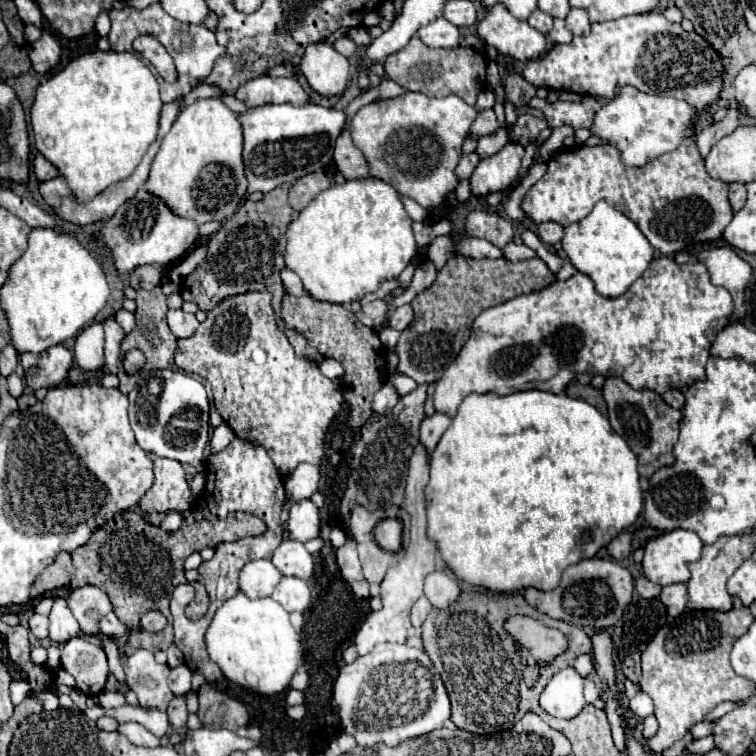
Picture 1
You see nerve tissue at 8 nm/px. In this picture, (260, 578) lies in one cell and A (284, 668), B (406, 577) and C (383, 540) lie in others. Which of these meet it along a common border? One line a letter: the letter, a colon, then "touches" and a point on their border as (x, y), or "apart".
A: touches (250, 597)
B: apart
C: apart

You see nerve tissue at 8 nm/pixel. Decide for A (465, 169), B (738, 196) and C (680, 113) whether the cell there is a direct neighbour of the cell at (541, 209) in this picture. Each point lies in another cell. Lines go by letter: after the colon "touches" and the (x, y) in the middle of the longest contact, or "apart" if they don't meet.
A: apart
B: touches (728, 199)
C: touches (648, 161)

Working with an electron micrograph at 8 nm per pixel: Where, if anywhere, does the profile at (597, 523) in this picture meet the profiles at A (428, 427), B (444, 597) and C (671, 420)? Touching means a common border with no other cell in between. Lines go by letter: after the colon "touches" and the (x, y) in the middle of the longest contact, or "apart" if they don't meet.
A: touches (440, 438)
B: touches (454, 574)
C: touches (626, 442)

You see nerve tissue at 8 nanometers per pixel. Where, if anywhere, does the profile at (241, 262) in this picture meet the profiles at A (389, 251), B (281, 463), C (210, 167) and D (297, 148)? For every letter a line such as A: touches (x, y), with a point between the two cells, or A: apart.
A: touches (286, 240)
B: touches (275, 319)
C: touches (235, 210)
D: touches (276, 187)

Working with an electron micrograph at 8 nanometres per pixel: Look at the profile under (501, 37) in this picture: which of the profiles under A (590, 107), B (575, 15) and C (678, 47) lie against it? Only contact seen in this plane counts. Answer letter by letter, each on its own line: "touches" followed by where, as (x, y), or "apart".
A: apart
B: apart
C: touches (537, 57)

